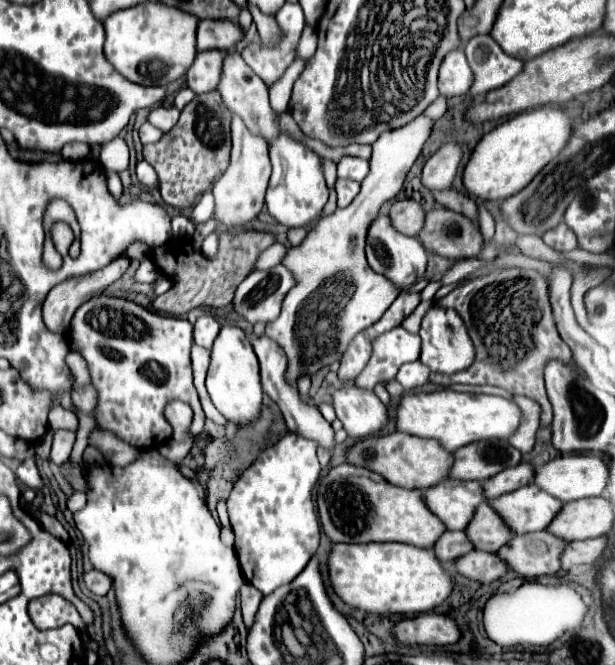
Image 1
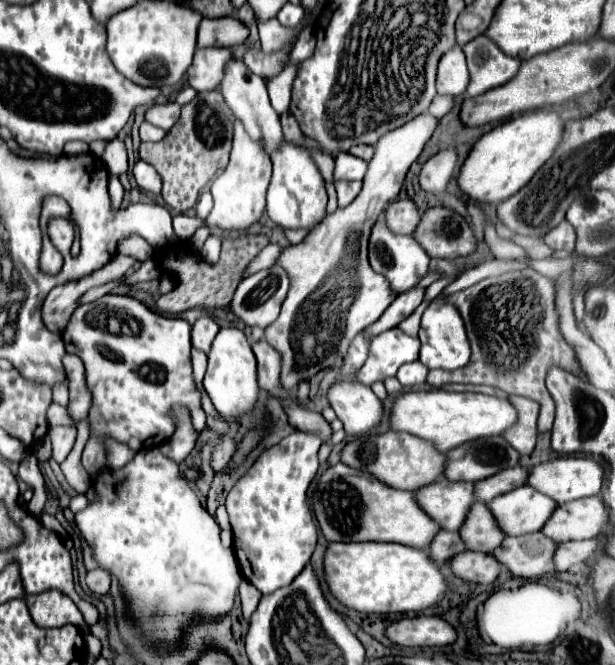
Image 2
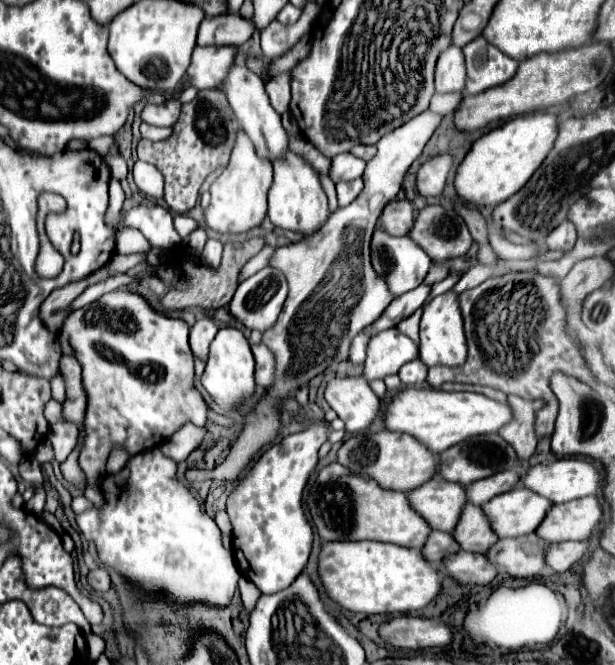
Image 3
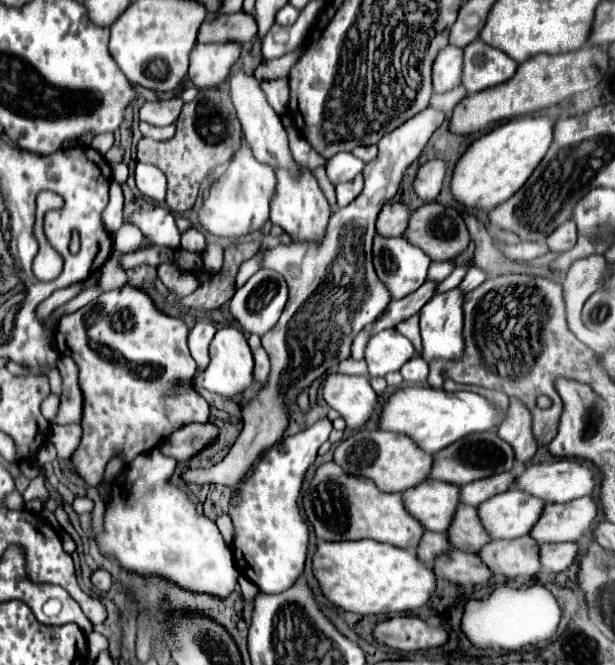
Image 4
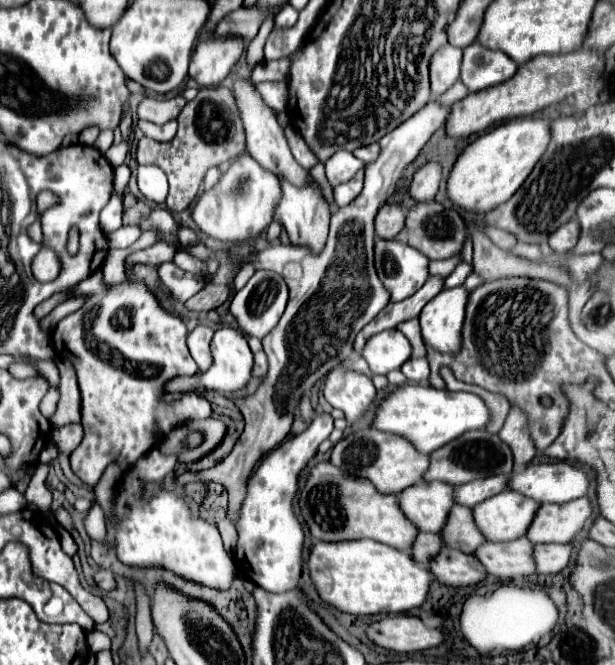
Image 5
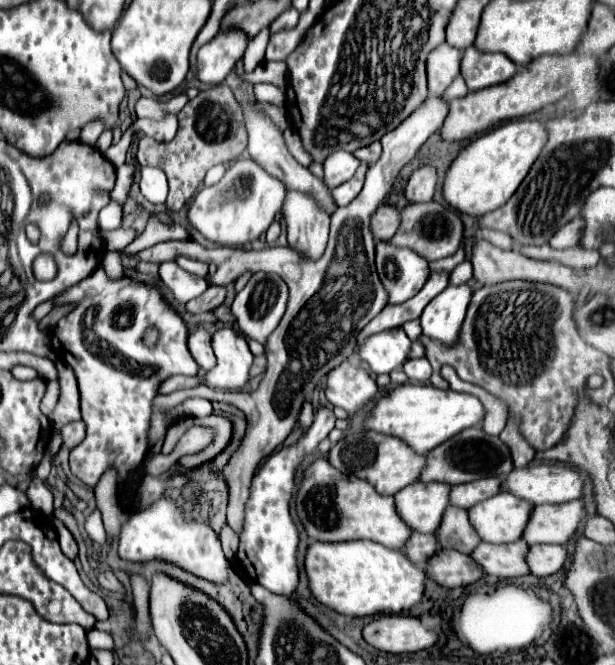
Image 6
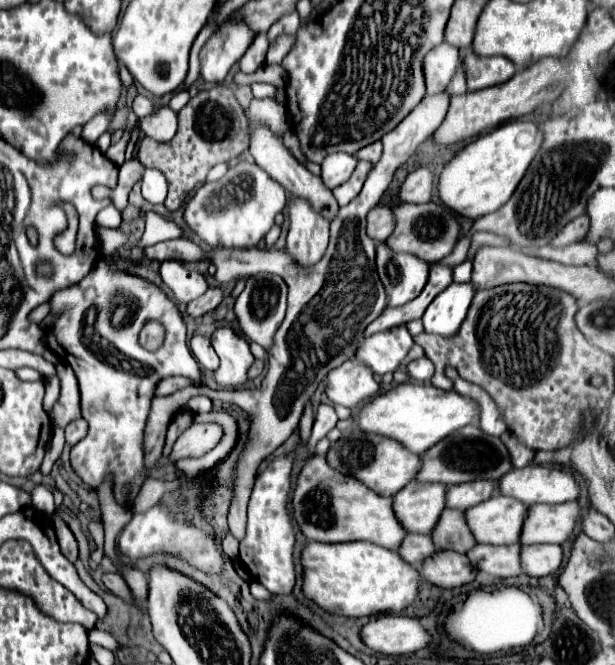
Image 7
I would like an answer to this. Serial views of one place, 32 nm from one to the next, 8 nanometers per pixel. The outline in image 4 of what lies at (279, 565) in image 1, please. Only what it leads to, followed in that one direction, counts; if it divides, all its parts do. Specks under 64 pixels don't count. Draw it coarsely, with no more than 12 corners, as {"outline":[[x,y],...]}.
{"outline":[[332,422],[286,436],[230,498],[242,576],[290,588],[310,528],[300,490]]}

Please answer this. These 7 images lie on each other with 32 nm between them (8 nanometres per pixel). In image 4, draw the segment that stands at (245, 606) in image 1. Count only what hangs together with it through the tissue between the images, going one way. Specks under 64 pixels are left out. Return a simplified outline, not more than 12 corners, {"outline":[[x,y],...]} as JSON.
{"outline":[[240,578],[242,596],[246,602],[254,602],[258,596],[256,584]]}

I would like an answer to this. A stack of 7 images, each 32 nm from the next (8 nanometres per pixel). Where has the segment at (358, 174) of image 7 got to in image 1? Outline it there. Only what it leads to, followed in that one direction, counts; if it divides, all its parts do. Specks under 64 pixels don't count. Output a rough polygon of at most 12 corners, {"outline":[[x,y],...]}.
{"outline":[[338,180],[338,208],[346,208],[358,194],[360,184]]}

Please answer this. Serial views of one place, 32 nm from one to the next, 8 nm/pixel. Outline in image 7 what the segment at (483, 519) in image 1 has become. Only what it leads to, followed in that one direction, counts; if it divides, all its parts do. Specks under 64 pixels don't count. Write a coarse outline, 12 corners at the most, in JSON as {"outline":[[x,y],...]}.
{"outline":[[446,508],[432,538],[438,550],[466,554],[478,542],[466,514]]}

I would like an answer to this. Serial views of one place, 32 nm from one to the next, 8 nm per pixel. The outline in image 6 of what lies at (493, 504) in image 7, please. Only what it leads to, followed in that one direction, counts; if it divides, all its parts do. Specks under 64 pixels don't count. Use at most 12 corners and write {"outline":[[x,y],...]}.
{"outline":[[510,492],[476,504],[472,524],[484,542],[522,538],[532,504]]}

